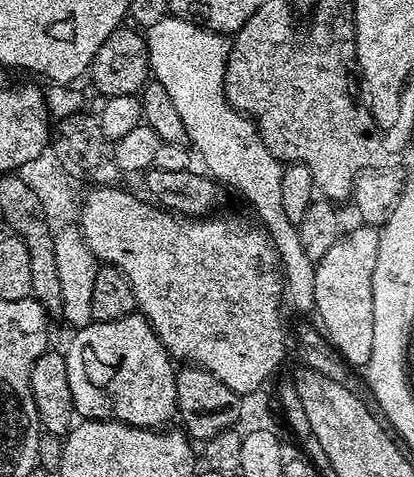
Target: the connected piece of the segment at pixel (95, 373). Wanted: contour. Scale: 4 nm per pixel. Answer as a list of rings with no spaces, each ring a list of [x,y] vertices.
[[[140,314],[124,316],[111,322],[94,322],[72,333],[73,341],[64,349],[67,382],[71,385],[73,411],[86,420],[118,420],[136,428],[160,429],[177,416],[175,361],[163,342]]]

